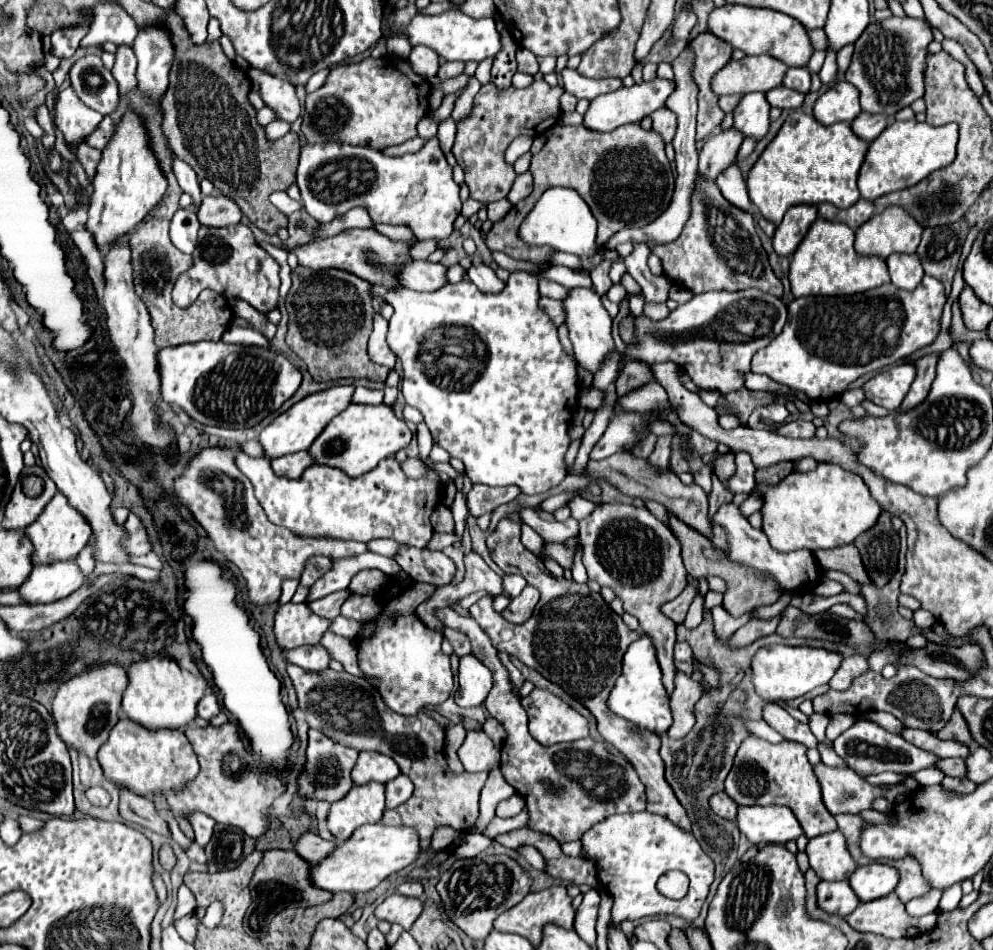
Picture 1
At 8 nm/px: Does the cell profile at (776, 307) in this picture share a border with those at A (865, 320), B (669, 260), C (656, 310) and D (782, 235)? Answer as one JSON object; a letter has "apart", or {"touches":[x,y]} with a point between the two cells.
{"A":{"touches":[771,339]},"B":{"touches":[721,290]},"C":{"touches":[658,320]},"D":"apart"}

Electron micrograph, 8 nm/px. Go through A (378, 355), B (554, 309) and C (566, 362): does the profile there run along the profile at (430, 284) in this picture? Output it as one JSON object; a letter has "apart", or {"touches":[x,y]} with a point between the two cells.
{"A":"apart","B":"apart","C":{"touches":[424,291]}}

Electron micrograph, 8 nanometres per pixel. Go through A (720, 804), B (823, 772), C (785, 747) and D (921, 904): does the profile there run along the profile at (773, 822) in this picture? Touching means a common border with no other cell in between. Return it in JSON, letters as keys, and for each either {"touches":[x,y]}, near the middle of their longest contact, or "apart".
{"A":{"touches":[736,812]},"B":"apart","C":{"touches":[780,805]},"D":"apart"}

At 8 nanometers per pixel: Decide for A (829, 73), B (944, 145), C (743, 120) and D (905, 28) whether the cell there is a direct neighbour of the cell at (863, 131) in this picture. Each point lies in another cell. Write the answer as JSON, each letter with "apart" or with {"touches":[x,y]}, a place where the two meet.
{"A":"apart","B":{"touches":[880,132]},"C":"apart","D":{"touches":[877,114]}}

